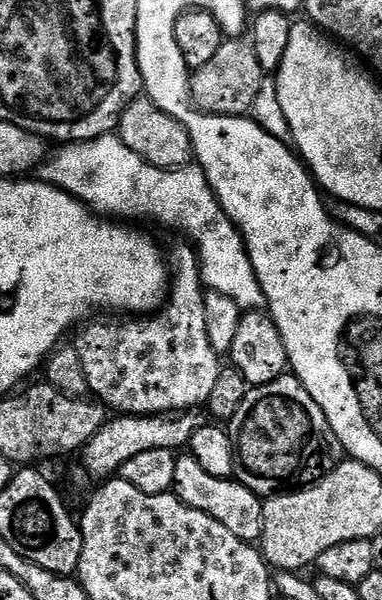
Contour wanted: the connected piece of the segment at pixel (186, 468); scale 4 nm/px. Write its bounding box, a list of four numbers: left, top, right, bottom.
[173,453,265,544]

